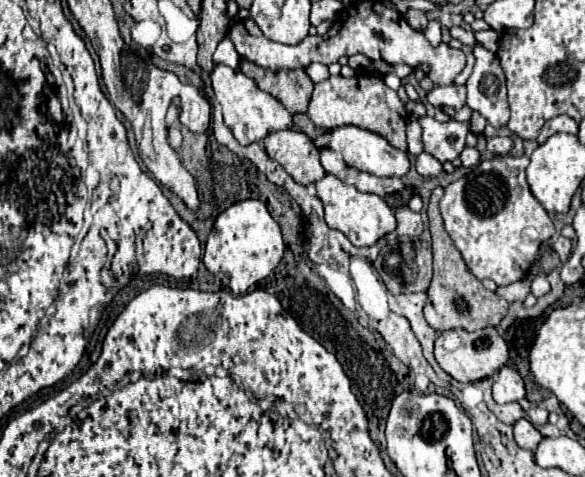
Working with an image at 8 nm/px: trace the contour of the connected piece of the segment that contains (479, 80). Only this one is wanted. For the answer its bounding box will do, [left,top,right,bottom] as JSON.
[467,44,509,127]

